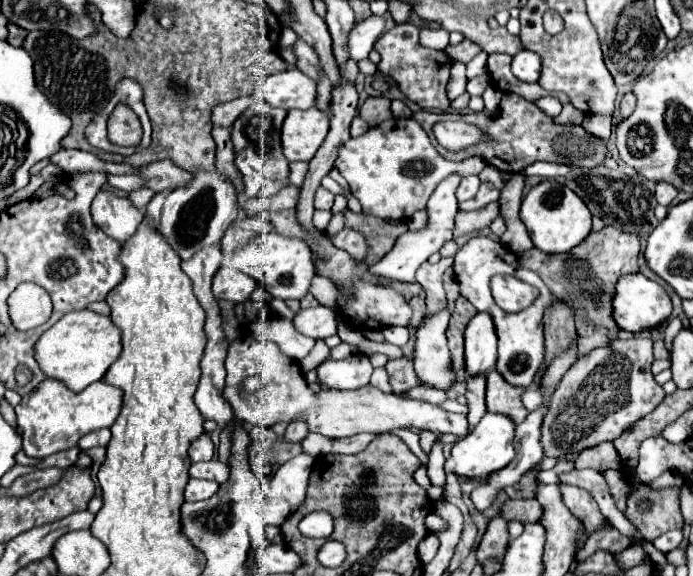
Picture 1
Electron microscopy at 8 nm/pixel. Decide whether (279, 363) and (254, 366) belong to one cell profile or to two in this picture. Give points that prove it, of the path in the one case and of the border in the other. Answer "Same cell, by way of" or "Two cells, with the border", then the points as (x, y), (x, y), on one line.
Same cell, by way of (266, 368)

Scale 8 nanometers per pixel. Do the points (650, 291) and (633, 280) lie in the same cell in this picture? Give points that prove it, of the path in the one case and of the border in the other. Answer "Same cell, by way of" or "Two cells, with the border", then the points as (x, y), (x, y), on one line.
Same cell, by way of (642, 285)

